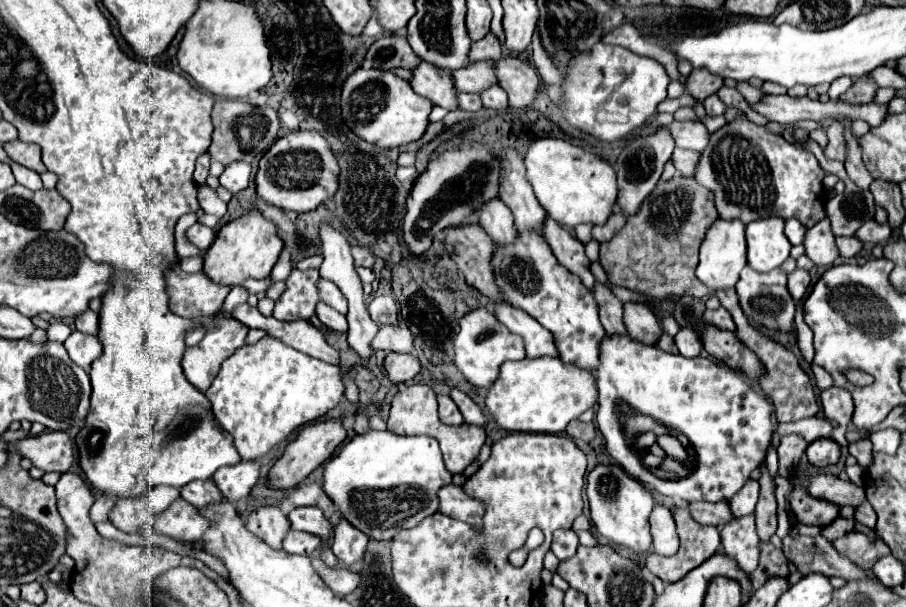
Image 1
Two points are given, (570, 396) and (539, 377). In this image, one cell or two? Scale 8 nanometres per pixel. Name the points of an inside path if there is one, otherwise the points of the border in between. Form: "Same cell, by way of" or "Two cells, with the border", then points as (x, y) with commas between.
Same cell, by way of (552, 393)

